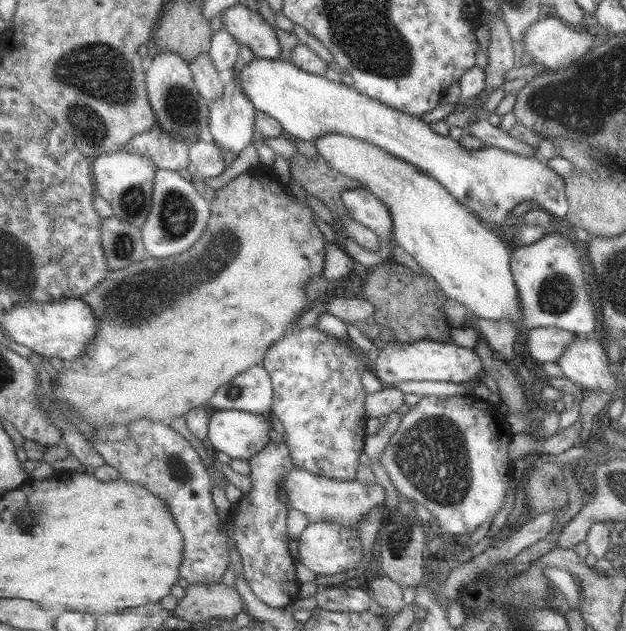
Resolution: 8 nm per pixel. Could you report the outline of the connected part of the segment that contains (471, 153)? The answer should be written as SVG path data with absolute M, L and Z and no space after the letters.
M257 57L249 62L248 66L236 71L235 76L244 94L254 103L257 110L276 117L276 120L283 124L284 130L293 137L315 141L326 134L338 133L371 142L439 182L458 203L466 206L478 220L491 228L500 228L504 225L508 214L521 203L531 202L537 208L560 220L566 216L568 204L563 178L535 156L520 156L490 145L485 145L478 150L466 150L448 135L434 133L428 127L428 123L424 123L419 117L390 108L379 100L359 93L353 86L330 81L325 75L306 72L290 60Z

